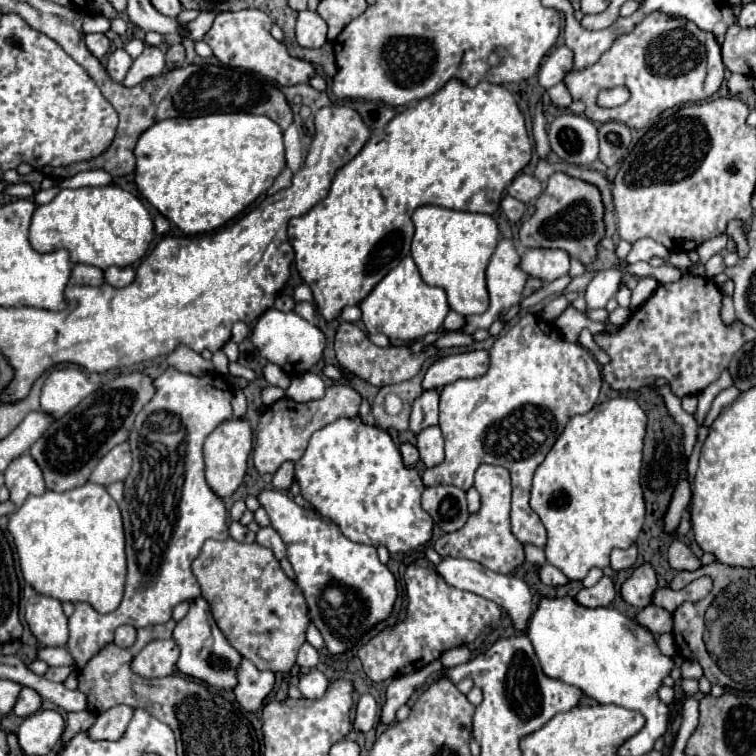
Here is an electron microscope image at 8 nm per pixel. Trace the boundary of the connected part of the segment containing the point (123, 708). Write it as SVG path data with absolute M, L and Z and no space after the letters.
M117 705L101 715L97 715L97 721L87 731L89 739L93 741L117 741L125 735L127 725L133 717L133 709L127 705Z

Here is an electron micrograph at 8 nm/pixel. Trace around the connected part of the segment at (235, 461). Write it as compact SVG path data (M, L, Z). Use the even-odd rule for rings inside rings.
M231 417L223 421L205 441L203 445L203 455L205 455L205 477L209 487L219 495L219 497L229 497L241 483L247 471L247 457L251 453L253 437L251 437L251 427L245 417Z

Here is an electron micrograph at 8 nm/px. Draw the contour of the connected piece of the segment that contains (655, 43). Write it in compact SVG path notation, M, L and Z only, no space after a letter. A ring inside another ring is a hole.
M651 13L641 25L637 25L633 33L619 37L593 67L567 73L565 85L573 101L585 103L587 119L595 123L621 121L631 129L648 128L659 119L665 109L687 101L707 99L703 91L707 51L699 35L701 31L691 21L685 21L681 17L669 17L665 13ZM613 87L627 87L631 93L629 101L615 109L599 107L599 91Z

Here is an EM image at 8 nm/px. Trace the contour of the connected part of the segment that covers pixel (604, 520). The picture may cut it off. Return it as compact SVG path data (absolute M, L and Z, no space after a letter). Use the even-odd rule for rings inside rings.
M615 397L615 399L609 399L605 403L595 405L585 415L571 417L571 421L567 423L567 427L563 429L563 433L559 435L559 439L555 441L555 445L547 453L545 461L537 467L535 477L533 477L533 487L531 487L531 509L539 515L541 523L547 529L547 537L549 537L549 541L545 545L547 563L551 563L557 569L561 569L567 579L571 579L571 581L583 581L583 577L589 573L589 569L593 569L593 567L605 569L609 565L609 553L611 553L611 549L615 549L615 547L627 549L627 547L631 547L637 541L637 537L641 533L641 527L643 527L643 521L645 521L645 501L643 501L643 489L641 489L641 483L639 483L639 479L641 479L641 453L643 453L643 437L645 437L645 433L647 433L647 415L639 407L639 403L635 399L629 399L629 397Z

